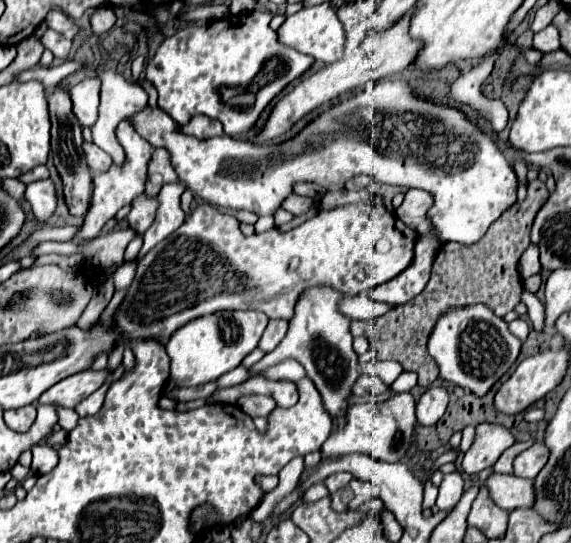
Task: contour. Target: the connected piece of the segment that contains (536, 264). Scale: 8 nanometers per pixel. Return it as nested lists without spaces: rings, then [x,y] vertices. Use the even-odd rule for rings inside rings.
[[[531,243],[521,256],[519,262],[520,274],[525,280],[540,273],[541,269],[538,246]]]

